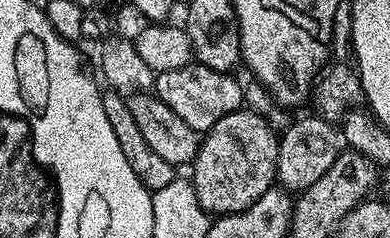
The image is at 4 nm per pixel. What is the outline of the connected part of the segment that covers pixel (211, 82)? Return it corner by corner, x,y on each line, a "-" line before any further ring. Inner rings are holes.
191,62
179,70
156,73
155,94
160,100
167,102
167,106
171,106
171,110
175,110
175,114
179,114
183,122
187,122
187,126
191,126
199,134
204,134
211,126
215,126
215,122
219,122
219,118
242,107
241,84
235,77
236,75
228,72
211,70
207,66

